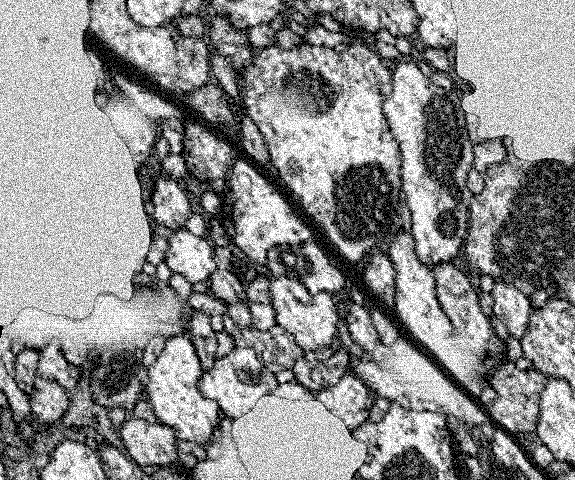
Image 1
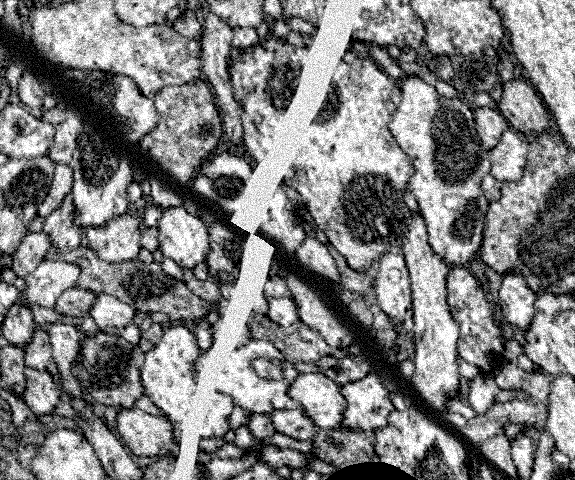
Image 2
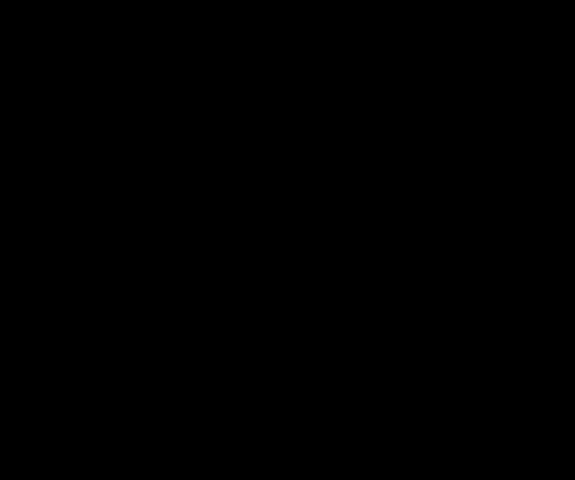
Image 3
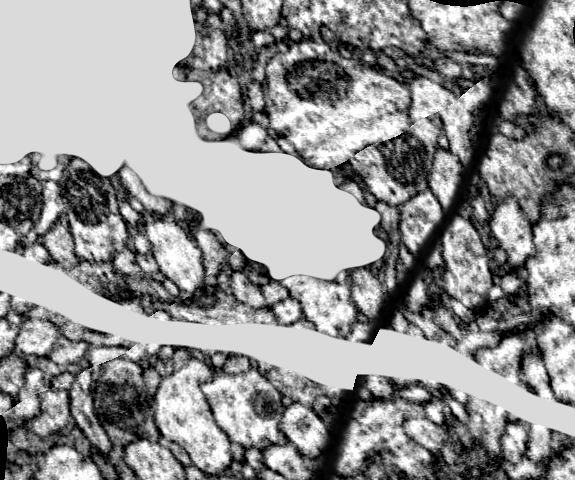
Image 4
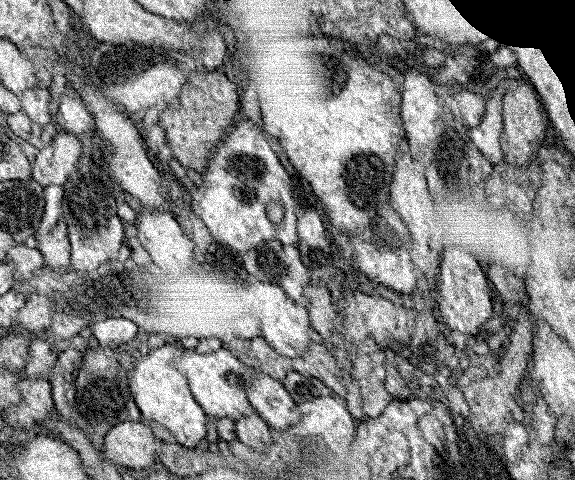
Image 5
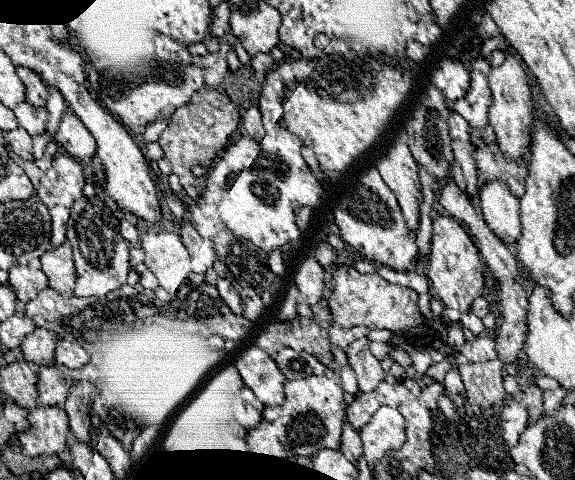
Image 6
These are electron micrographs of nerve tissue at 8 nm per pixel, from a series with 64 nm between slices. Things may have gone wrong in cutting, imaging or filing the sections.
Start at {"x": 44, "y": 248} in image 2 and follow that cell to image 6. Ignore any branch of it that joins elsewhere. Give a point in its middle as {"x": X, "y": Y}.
{"x": 26, "y": 283}

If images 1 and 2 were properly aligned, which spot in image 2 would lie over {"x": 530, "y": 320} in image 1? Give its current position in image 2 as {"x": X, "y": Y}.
{"x": 537, "y": 321}

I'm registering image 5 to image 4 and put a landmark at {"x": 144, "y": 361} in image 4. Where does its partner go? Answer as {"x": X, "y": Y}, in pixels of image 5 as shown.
{"x": 121, "y": 348}

